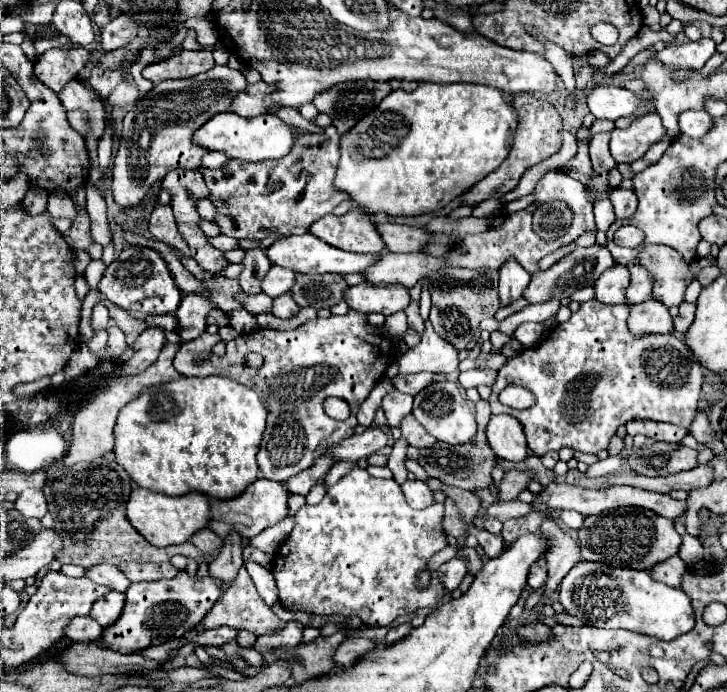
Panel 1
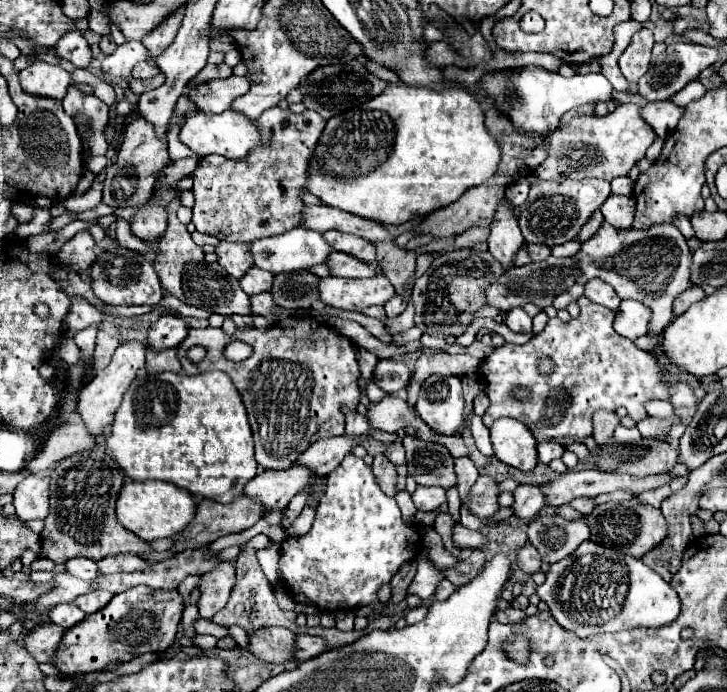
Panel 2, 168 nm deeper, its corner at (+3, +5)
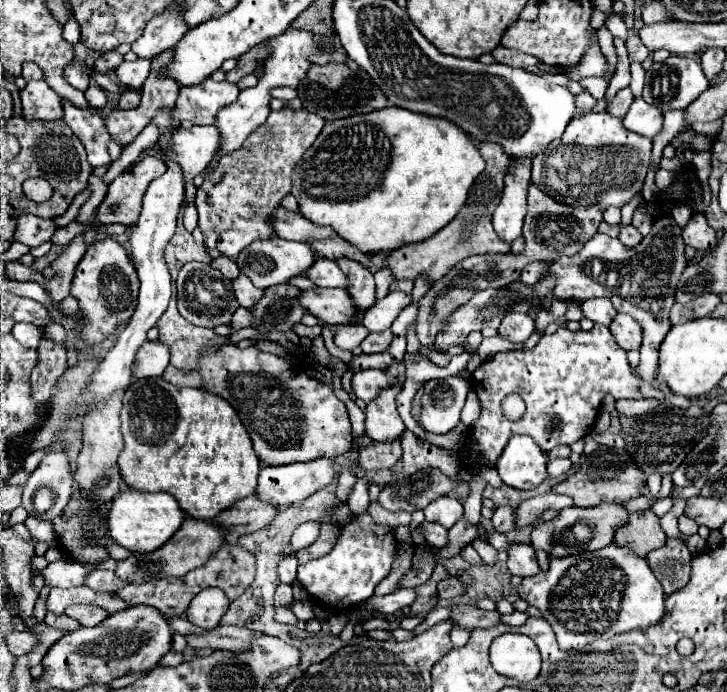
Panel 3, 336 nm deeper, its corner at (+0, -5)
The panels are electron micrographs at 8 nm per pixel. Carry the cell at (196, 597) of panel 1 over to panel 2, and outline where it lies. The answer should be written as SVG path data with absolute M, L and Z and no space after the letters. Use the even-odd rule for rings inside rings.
M145 585L127 589L125 593L115 595L105 609L87 615L87 621L81 621L81 625L67 629L53 665L65 673L89 673L101 671L115 659L127 661L127 657L135 657L147 651L163 653L175 643L183 609L185 599L177 589L169 589L169 593L165 593L165 589L149 589Z

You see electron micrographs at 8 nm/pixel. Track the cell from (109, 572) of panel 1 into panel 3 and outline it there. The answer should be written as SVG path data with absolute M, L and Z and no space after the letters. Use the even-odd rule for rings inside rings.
M60 559L42 569L40 575L48 587L76 587L84 583L88 571L78 561Z

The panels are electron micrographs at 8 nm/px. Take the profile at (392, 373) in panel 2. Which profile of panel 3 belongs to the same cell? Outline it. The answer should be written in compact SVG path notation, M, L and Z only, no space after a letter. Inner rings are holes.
M368 369L352 375L352 391L364 403L370 403L372 399L376 399L382 387L392 387L394 383L396 383L396 377L390 377L384 369Z

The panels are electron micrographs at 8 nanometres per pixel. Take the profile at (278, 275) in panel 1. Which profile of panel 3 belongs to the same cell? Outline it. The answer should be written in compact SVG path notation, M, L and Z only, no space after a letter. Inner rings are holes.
M240 275L240 277L236 277L236 279L232 281L232 291L234 291L234 297L236 297L238 305L240 305L240 307L246 307L246 309L252 307L254 303L258 303L260 295L264 293L262 289L254 287L252 281L246 279L246 275Z

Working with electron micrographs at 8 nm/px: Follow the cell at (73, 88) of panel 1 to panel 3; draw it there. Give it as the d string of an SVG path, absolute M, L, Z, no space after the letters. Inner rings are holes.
M90 87L84 95L86 95L86 101L88 101L92 107L102 109L102 107L106 105L106 93L104 93L102 89L98 89L98 87Z

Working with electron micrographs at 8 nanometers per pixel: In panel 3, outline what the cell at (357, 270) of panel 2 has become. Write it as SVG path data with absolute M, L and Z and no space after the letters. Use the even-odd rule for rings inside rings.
M318 257L316 263L312 263L308 271L304 271L304 275L318 287L346 287L348 285L348 279L340 271L338 263L324 257Z

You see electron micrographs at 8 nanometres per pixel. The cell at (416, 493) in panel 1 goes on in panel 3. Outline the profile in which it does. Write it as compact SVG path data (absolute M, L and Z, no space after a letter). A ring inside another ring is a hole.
M448 495L432 501L424 509L424 515L426 515L428 521L436 521L436 523L440 523L444 527L452 527L458 519L462 519L462 513L464 513L462 503L458 499L454 499L454 497L448 497Z

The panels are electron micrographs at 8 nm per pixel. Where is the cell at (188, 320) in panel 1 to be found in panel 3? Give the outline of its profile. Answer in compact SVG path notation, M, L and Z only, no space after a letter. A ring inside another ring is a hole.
M146 341L136 351L136 359L132 365L132 377L160 377L170 363L170 349L158 341Z

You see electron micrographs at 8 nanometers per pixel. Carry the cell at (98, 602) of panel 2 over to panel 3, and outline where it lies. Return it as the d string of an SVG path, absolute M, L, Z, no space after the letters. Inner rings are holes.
M72 605L64 613L68 617L72 617L72 619L76 619L82 627L96 627L96 625L100 625L108 617L108 613L104 609L90 607L90 605Z

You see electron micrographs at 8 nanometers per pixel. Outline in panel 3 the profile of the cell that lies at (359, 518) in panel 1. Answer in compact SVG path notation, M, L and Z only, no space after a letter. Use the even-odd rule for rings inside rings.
M368 513L356 515L340 529L340 537L334 549L318 559L312 559L298 567L298 581L316 597L324 607L342 609L360 605L374 595L374 587L388 577L392 559L396 555L396 539L392 529L376 525Z

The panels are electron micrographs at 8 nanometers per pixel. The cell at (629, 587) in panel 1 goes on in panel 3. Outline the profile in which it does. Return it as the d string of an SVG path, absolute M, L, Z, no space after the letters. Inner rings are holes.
M612 543L604 549L566 555L564 559L552 559L548 555L548 561L548 571L522 579L516 593L528 605L538 607L542 617L552 623L564 651L580 651L596 639L610 639L618 633L644 629L660 623L664 617L666 595L660 581L654 577L648 561L628 551L628 547L616 547Z

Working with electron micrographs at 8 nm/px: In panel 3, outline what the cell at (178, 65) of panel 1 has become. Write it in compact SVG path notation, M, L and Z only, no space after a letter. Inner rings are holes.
M136 59L132 63L122 61L114 73L126 87L142 87L142 83L150 73L150 61L148 59Z

